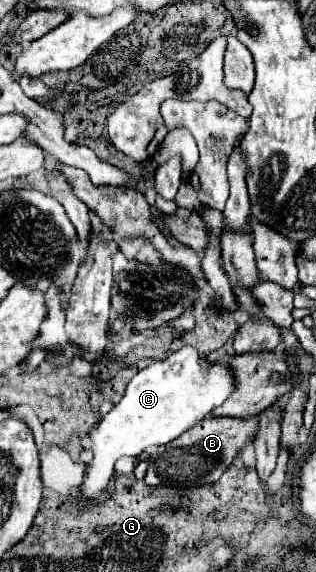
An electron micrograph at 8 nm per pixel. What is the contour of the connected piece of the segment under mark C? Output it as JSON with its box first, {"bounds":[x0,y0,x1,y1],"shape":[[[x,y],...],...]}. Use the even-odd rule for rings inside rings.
{"bounds":[81,345,235,499],"shape":[[[185,345],[165,359],[141,369],[127,385],[123,399],[99,421],[95,433],[89,433],[93,445],[93,461],[87,467],[87,479],[81,487],[85,499],[97,499],[107,487],[115,461],[119,457],[137,457],[147,447],[167,445],[181,433],[209,417],[211,411],[235,391],[235,373],[227,363],[207,361],[195,347]]]}

